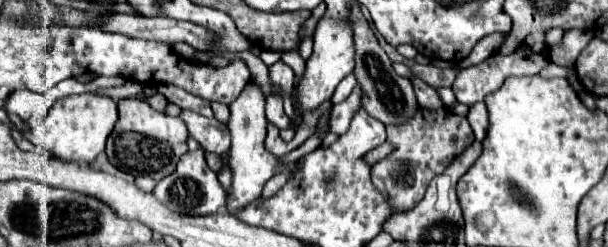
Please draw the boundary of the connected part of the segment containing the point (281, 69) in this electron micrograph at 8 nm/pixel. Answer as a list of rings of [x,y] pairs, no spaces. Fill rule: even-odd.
[[[278,60],[276,64],[270,66],[270,80],[274,84],[280,84],[280,88],[290,94],[292,92],[292,84],[294,84],[294,72],[290,66],[286,66],[282,60]]]

